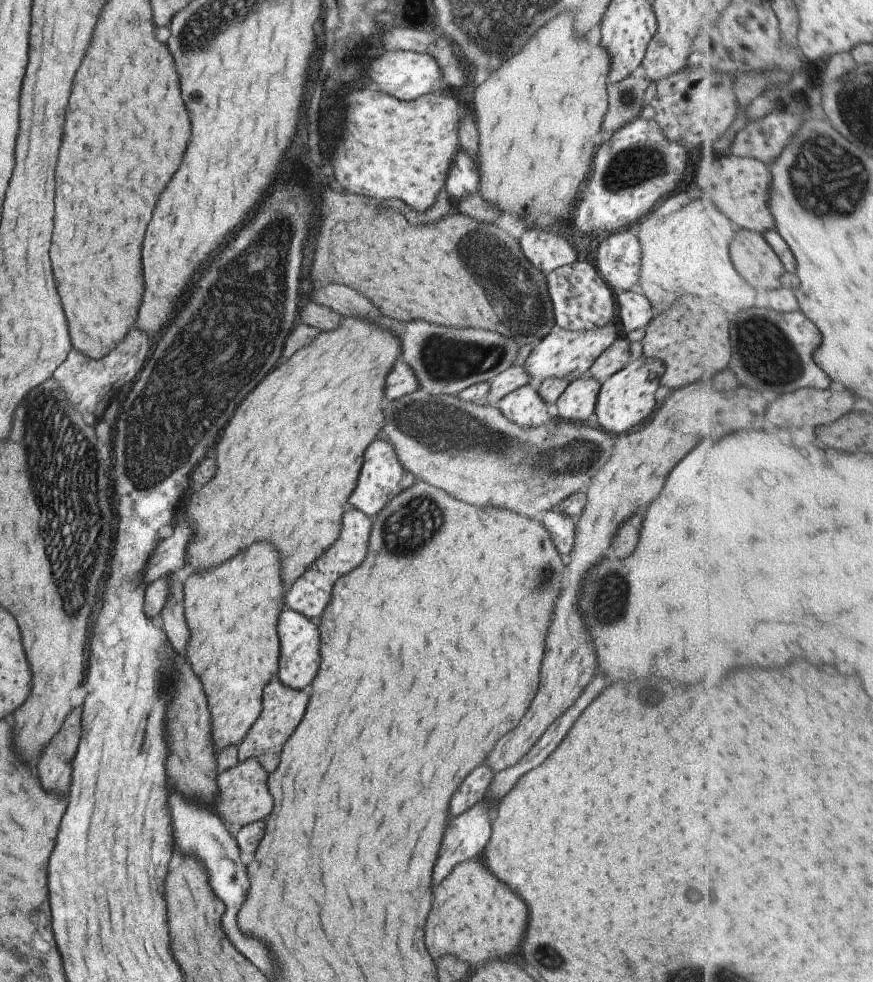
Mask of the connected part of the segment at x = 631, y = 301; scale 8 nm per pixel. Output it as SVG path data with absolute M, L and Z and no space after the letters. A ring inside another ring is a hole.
M638 290L618 291L617 316L621 330L628 333L637 328L643 328L651 320L651 308L647 298Z

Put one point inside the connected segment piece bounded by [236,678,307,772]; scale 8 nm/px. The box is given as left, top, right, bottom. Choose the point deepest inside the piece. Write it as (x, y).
(281, 709)

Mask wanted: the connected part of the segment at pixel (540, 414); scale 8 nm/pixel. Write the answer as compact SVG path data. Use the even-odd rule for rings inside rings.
M529 382L500 398L496 407L519 426L539 426L552 421L545 402L537 394L537 387Z

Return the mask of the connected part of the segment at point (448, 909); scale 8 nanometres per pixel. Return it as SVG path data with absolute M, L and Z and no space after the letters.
M479 862L457 864L433 892L431 910L425 924L425 950L435 962L439 956L455 956L469 966L507 956L517 948L525 930L525 904Z

